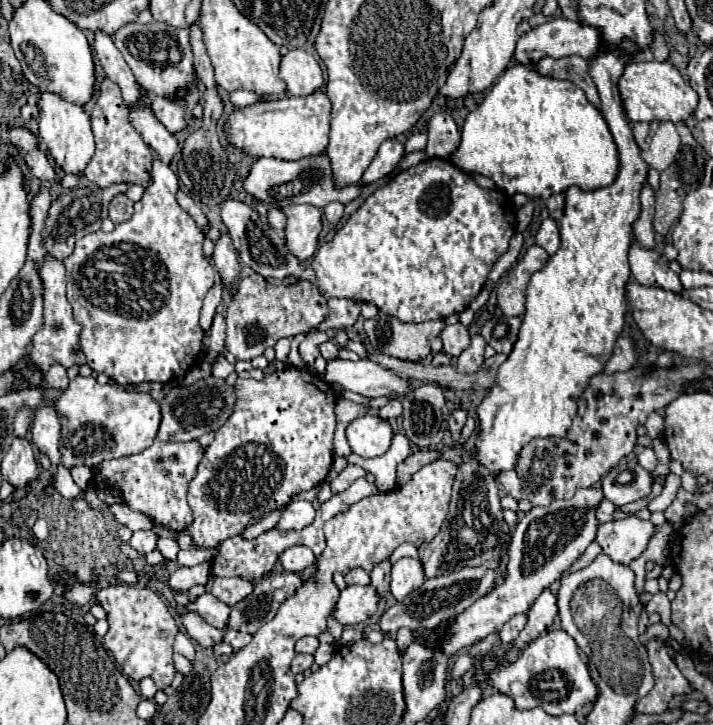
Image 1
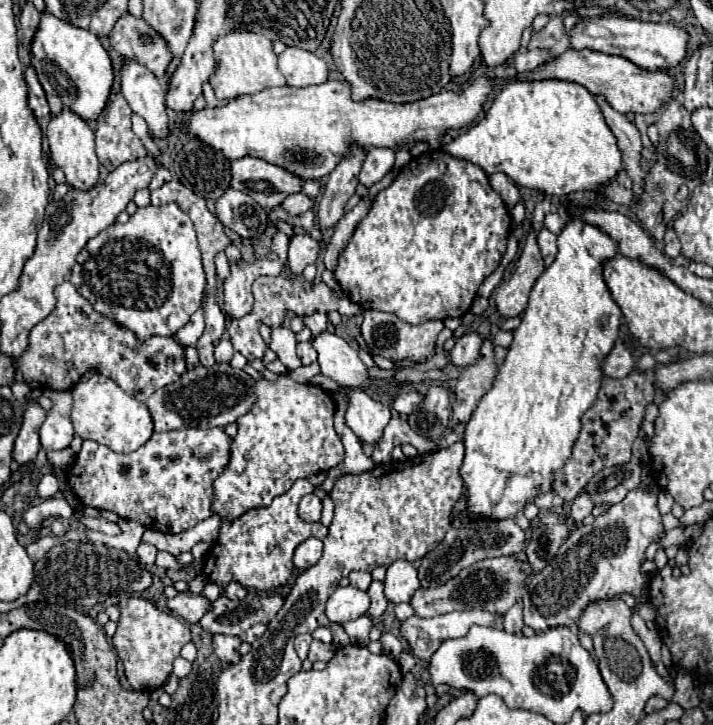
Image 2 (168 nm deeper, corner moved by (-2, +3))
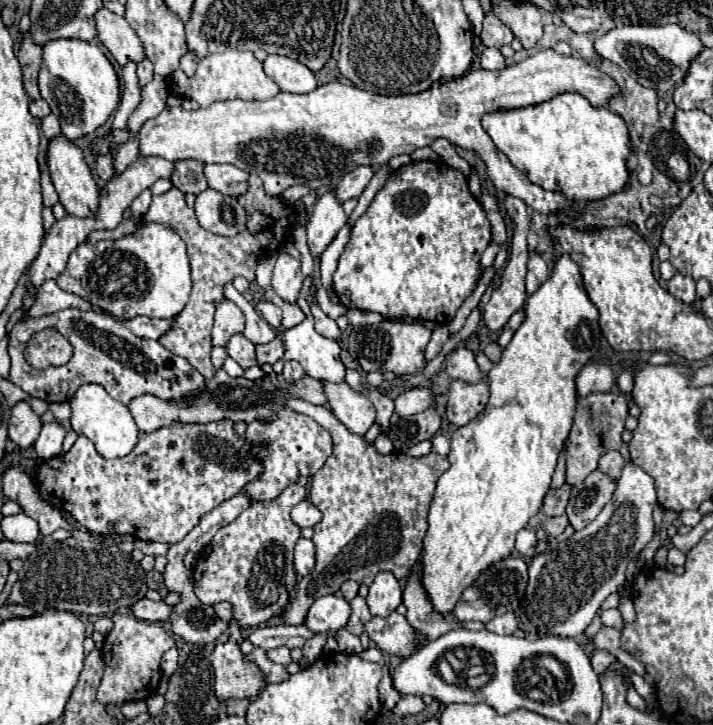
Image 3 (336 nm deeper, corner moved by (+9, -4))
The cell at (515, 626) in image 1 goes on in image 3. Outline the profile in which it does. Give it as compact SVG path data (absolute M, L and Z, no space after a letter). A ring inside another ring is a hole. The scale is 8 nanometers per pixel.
M512 612L502 614L502 616L496 616L494 620L490 620L486 624L486 630L494 632L494 634L514 634L516 628L518 628L518 624L516 624L516 618L514 618Z

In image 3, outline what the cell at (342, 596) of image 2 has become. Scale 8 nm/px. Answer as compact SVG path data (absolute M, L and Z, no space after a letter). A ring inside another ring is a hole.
M334 594L318 598L312 608L308 610L308 620L306 626L312 632L322 632L322 634L332 634L338 632L340 628L346 626L350 618L350 604L344 598L338 598Z

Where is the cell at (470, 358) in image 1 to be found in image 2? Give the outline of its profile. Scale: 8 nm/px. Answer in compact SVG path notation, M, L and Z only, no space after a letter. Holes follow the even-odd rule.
M485 339L479 361L461 371L461 377L455 387L457 399L453 403L453 419L461 423L467 423L471 419L471 413L475 411L481 397L493 387L495 375L497 375L497 365L493 361L493 343Z

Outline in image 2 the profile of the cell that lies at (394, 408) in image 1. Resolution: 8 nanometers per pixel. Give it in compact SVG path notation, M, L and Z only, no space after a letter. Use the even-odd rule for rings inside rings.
M405 391L405 393L399 393L393 401L393 409L401 415L409 415L417 409L417 405L423 401L423 393L419 391Z

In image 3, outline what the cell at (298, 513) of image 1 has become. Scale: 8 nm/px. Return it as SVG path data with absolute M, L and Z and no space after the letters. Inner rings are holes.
M302 500L300 504L296 504L292 508L292 522L298 524L300 528L306 528L306 526L316 526L320 522L322 514L320 510L310 502L310 500Z

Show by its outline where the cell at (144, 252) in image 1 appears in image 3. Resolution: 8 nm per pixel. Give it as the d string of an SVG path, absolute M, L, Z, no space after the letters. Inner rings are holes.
M142 222L134 234L118 240L78 244L56 284L122 320L136 316L176 318L188 304L192 290L186 244L170 226L160 222Z

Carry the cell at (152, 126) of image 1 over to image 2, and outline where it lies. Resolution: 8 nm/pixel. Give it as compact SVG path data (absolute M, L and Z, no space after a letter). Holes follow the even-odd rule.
M125 59L121 69L121 87L131 111L145 117L151 137L167 137L169 119L165 113L165 91L159 79L137 61Z

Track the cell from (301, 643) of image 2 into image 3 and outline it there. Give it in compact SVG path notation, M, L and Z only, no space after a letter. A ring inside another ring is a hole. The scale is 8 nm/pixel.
M280 646L280 648L274 648L274 650L268 650L266 656L272 660L272 662L280 662L280 664L290 664L290 648L288 646Z

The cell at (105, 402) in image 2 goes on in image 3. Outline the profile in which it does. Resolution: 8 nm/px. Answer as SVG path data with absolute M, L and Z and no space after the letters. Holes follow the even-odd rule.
M84 384L76 390L76 394L68 400L72 408L72 428L76 434L86 436L88 440L94 442L96 452L104 458L120 458L132 452L132 448L138 442L138 428L136 422L130 414L130 410L112 400L106 390L100 384Z

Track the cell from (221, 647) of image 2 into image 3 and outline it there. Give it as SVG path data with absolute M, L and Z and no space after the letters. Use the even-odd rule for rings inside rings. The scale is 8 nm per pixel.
M234 640L218 642L210 654L210 664L214 668L214 686L220 704L228 698L256 700L264 688L262 672L244 660L244 654Z

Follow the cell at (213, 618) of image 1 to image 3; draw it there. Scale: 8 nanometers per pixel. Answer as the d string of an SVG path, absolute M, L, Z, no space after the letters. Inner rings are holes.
M142 598L142 600L138 600L132 606L134 616L140 618L140 620L148 620L148 622L164 622L164 620L170 620L172 610L174 610L174 606L166 604L164 600L152 602L148 598Z

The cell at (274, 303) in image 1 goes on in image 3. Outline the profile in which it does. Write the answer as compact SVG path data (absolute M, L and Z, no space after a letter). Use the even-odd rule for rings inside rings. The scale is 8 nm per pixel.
M234 334L228 344L226 352L232 360L236 360L244 370L256 366L256 354L254 354L254 344L244 336L244 334Z

